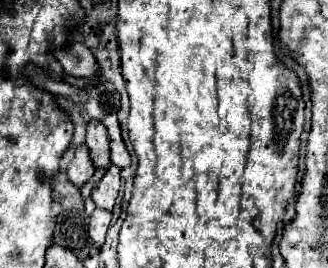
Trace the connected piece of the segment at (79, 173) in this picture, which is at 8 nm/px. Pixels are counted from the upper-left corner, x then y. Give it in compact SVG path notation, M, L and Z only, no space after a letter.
M81 144L75 148L75 158L71 160L71 164L67 168L67 176L77 188L81 188L93 174L95 174L95 166L91 162L89 148L85 144Z

